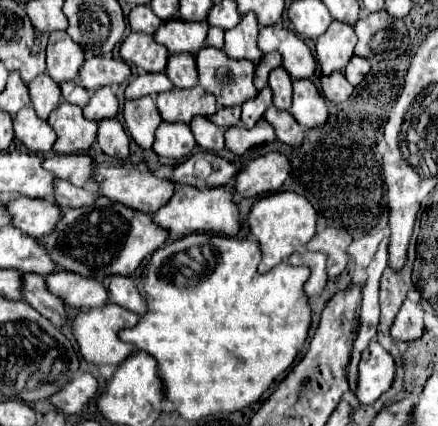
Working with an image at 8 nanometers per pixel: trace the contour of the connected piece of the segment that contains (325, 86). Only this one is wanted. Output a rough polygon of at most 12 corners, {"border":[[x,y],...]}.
{"border":[[343,71],[321,75],[327,101],[341,103],[353,93]]}

